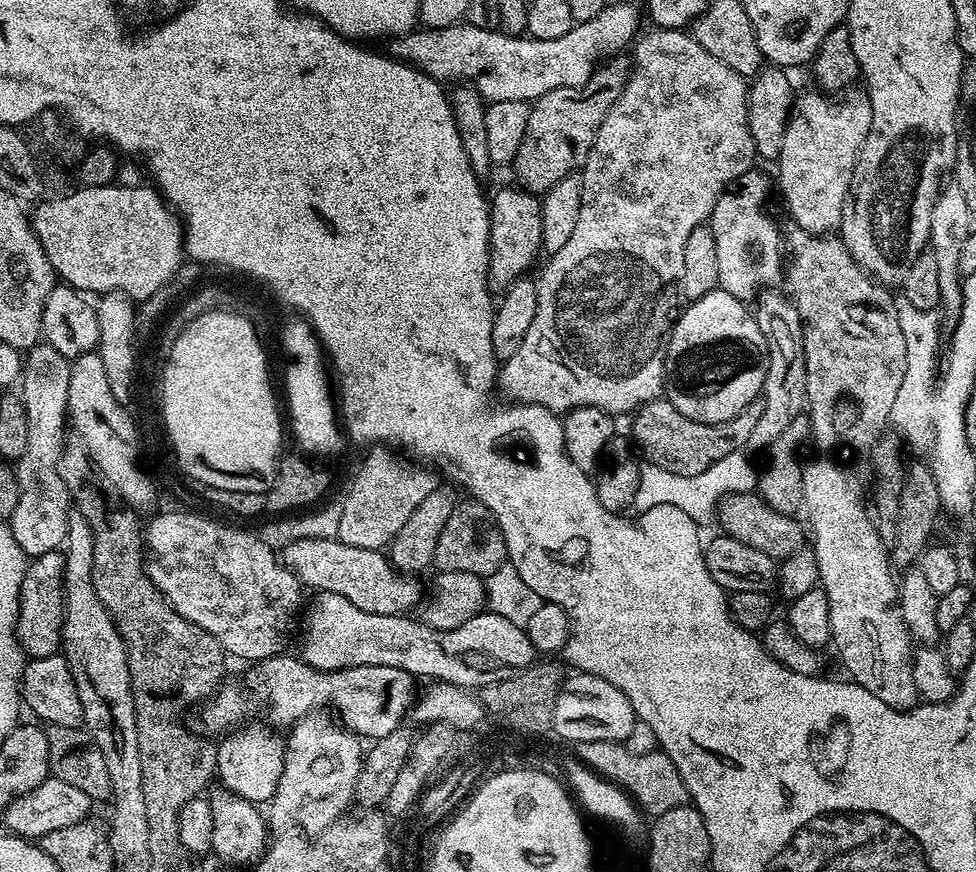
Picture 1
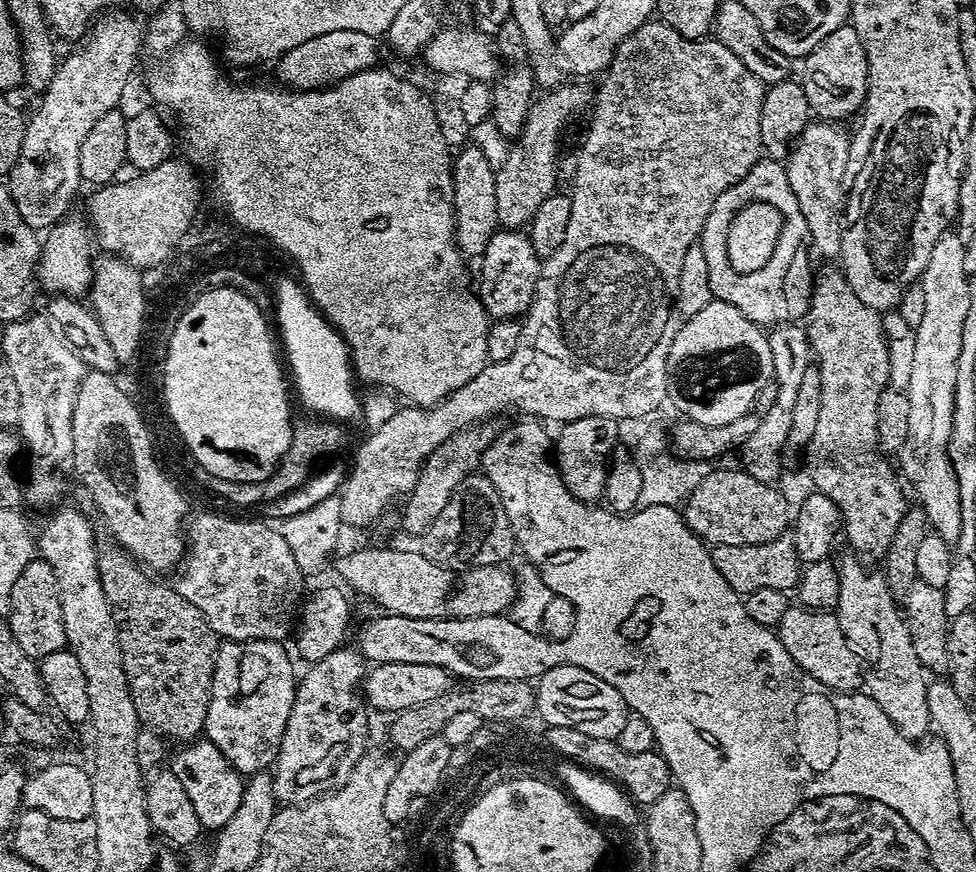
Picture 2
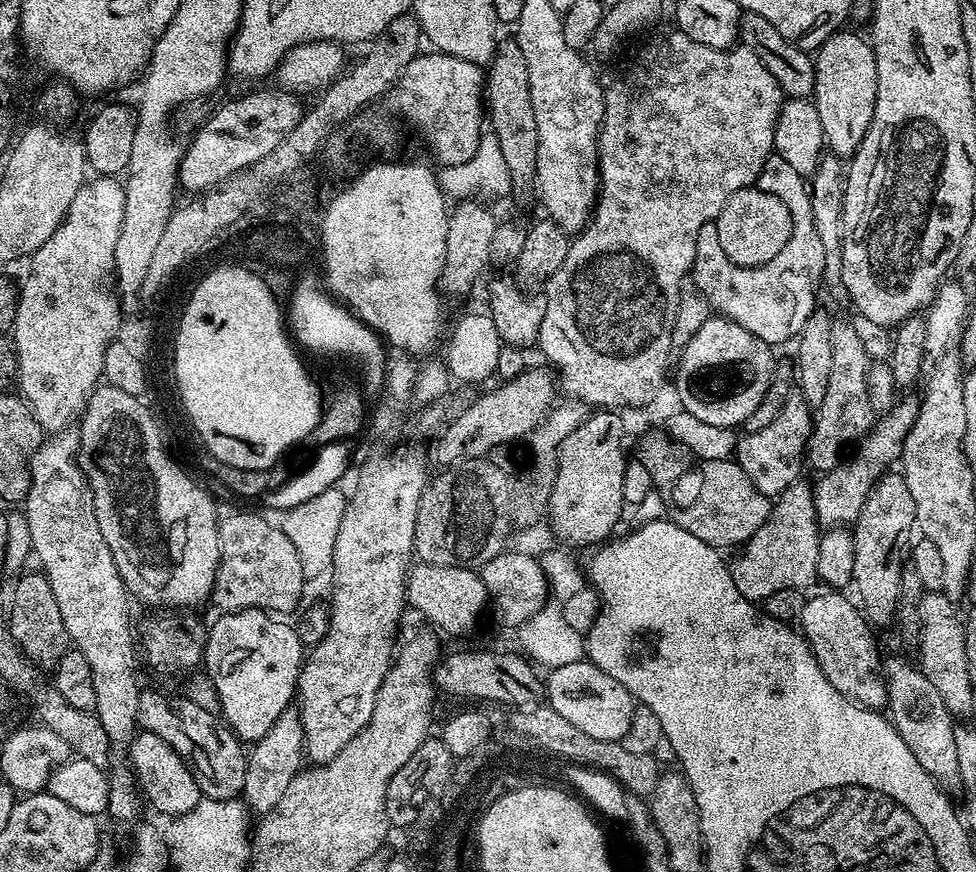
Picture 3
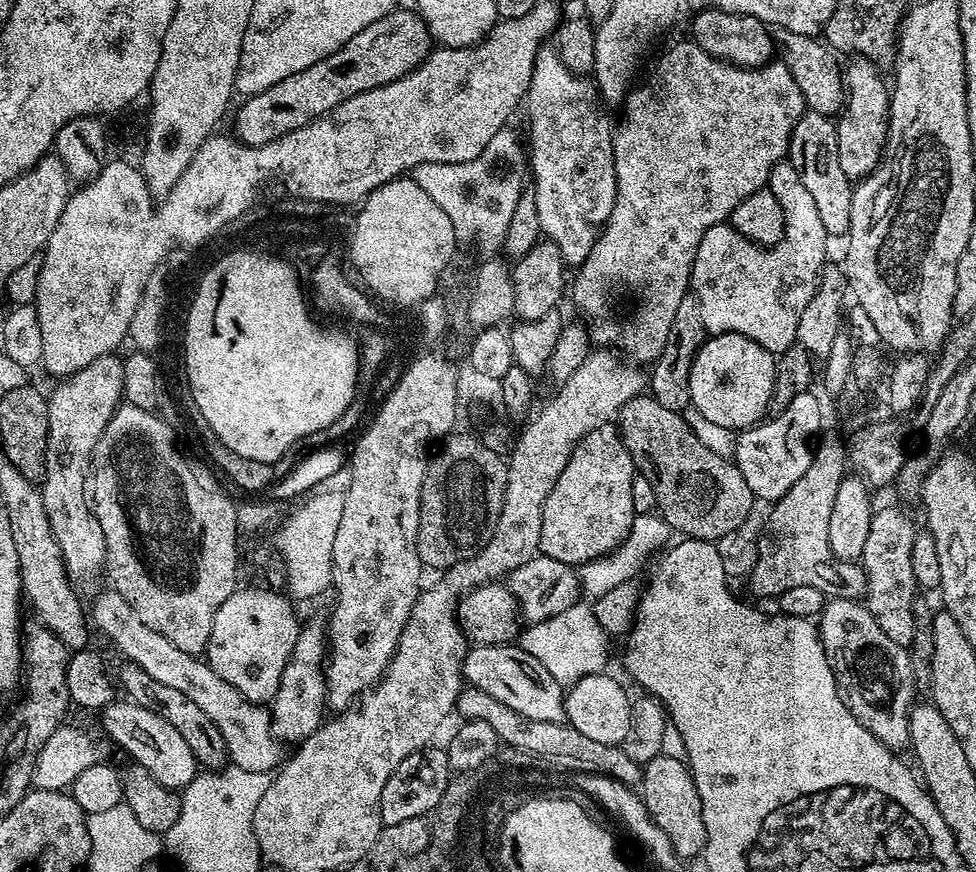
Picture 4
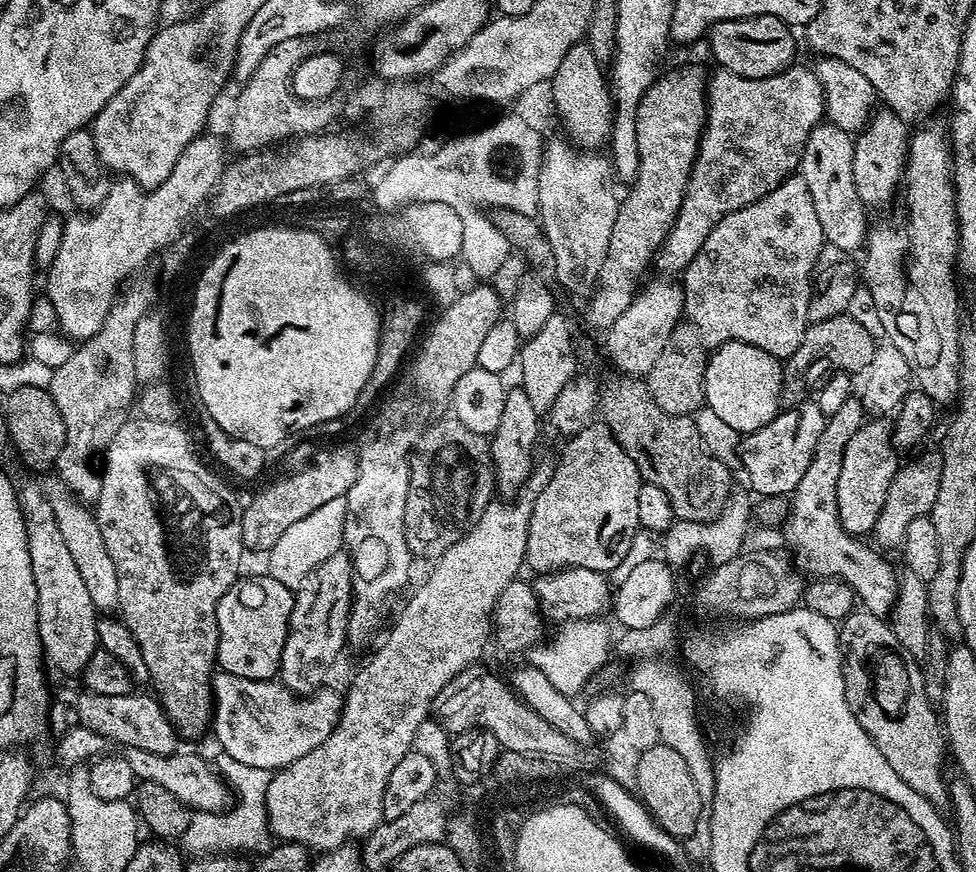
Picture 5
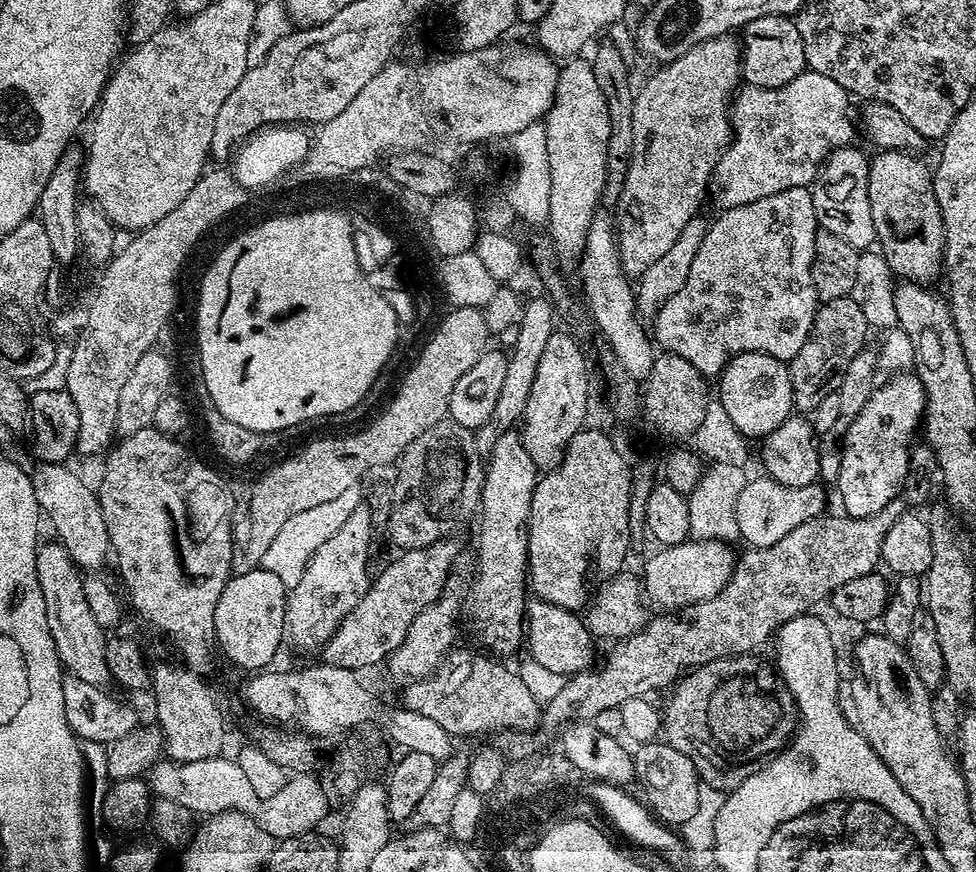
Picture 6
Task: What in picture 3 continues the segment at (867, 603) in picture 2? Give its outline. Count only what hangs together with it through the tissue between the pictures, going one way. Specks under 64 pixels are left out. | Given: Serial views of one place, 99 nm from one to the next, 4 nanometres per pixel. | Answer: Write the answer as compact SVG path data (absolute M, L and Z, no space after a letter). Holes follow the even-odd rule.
M900 656L887 657L884 660L884 679L888 682L887 711L892 725L898 730L902 742L910 746L910 754L918 758L922 770L936 779L937 784L945 790L955 789L960 783L958 770L958 745L954 743L954 730L957 725L949 712L946 702L938 695L938 690L930 686L915 663L903 660Z

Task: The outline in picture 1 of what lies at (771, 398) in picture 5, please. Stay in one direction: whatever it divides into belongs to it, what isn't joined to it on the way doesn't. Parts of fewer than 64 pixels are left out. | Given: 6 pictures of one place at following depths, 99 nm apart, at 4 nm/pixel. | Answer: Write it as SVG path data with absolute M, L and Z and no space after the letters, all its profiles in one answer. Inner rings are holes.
M718 287L710 294L691 301L672 327L664 367L664 392L678 414L686 414L686 418L694 418L694 422L730 422L753 407L755 400L752 399L763 393L767 369L768 340L758 326L753 309L745 301L734 298L734 294Z

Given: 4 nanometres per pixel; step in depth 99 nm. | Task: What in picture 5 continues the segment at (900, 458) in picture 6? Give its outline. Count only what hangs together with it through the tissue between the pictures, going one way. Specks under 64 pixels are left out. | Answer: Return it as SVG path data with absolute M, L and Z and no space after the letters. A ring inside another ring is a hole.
M869 419L854 434L854 438L850 438L850 442L846 442L846 454L842 458L842 474L838 474L838 486L836 487L836 489L838 490L838 518L842 522L842 526L848 532L848 534L857 538L867 537L869 533L873 531L875 523L878 522L878 514L882 510L882 502L886 502L886 490L890 490L890 482L894 478L894 474L896 473L898 467L898 459L896 460L896 457L898 457L898 452L896 448L893 447L892 428L889 427L887 423L886 425L884 425L880 420L883 419Z

